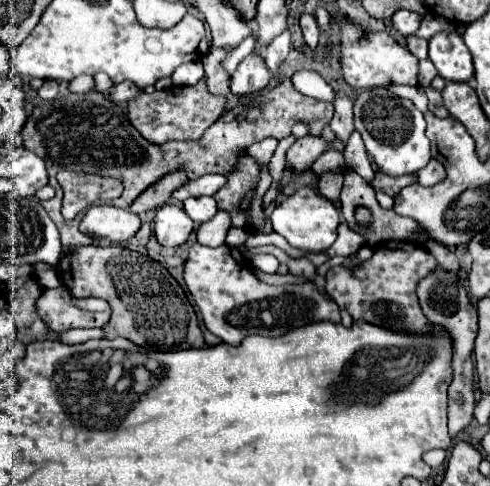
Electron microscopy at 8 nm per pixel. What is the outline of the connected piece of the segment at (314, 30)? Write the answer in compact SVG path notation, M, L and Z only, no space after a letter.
M303 13L301 19L299 19L299 25L301 25L301 31L303 31L303 39L305 43L315 49L317 43L319 43L319 27L315 23L315 17L311 13Z

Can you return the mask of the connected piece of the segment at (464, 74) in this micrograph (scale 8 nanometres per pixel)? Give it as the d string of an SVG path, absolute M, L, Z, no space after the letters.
M439 33L429 41L429 59L447 81L469 81L473 61L467 45L457 33Z

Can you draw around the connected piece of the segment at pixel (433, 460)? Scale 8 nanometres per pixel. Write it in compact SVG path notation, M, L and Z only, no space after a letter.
M431 449L431 451L427 451L427 453L423 455L423 461L425 461L429 467L439 469L439 467L443 465L443 461L445 461L445 451L443 451L443 449Z

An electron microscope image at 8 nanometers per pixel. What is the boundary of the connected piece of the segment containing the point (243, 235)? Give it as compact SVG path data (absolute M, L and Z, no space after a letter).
M231 227L229 233L227 233L227 245L231 247L241 247L249 237L249 231L245 229L237 229L237 227Z

